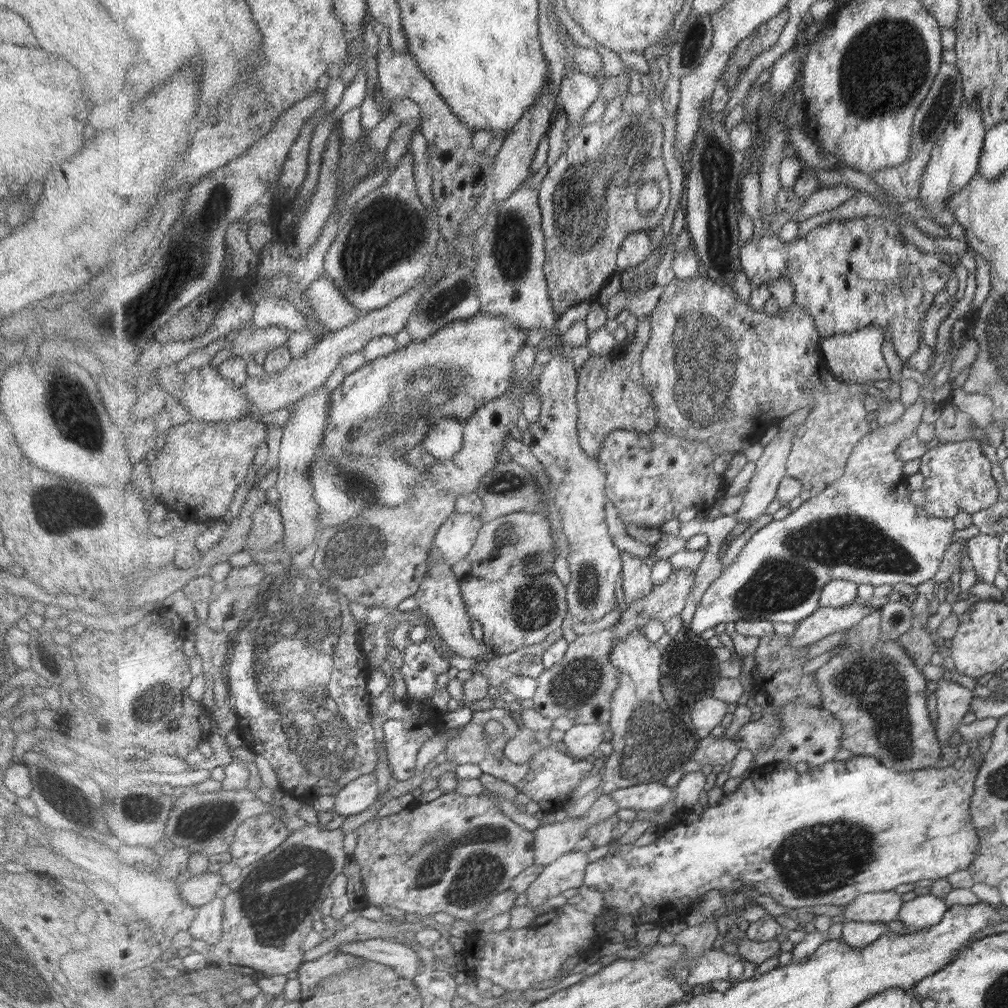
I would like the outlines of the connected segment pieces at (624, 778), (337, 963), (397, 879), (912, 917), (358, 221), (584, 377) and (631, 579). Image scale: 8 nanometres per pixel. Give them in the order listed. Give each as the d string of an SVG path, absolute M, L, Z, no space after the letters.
M634 630L627 638L618 638L614 641L610 661L622 672L622 677L611 701L612 719L609 728L614 734L611 742L614 750L611 755L604 758L605 766L601 771L599 797L640 784L664 783L669 774L673 774L694 758L700 743L699 736L689 733L687 726L677 718L677 714L669 708L669 704L663 698L664 694L661 692L663 649L657 643L649 641L643 631Z
M337 948L318 959L303 962L296 970L299 974L296 979L301 982L301 1000L299 1001L309 1000L319 988L321 981L335 974L343 974L360 964L362 964L360 957L341 952Z
M455 792L420 804L414 810L396 809L392 816L371 820L356 829L357 845L352 852L361 867L364 892L371 905L391 905L405 913L428 915L445 912L475 926L477 915L493 899L506 892L514 879L535 864L535 833L517 824L487 796L463 796Z
M933 894L917 896L903 905L897 919L888 923L889 932L909 934L934 927L945 918L949 907L945 900Z
M412 152L403 154L387 182L355 205L348 222L342 227L327 254L325 276L331 278L340 292L363 314L385 308L407 295L419 283L421 276L426 276L433 267L437 244L442 236L440 216L419 194L414 162Z
M650 316L643 317L637 325L636 338L625 350L608 356L590 355L578 369L578 433L583 450L591 458L598 458L603 441L613 431L648 433L659 425L655 400L643 386L642 358L647 343L651 341L651 328Z
M622 552L622 559L624 566L622 590L627 606L631 606L635 601L648 597L656 586L651 580L651 566L647 564L645 558Z

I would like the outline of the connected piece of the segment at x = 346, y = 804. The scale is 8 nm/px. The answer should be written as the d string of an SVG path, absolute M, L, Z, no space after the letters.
M377 774L361 776L335 797L334 808L331 812L344 817L361 814L369 806L373 806L380 795Z

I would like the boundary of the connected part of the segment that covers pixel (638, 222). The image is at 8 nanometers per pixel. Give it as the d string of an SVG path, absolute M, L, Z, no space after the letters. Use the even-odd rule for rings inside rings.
M647 114L635 116L635 120L619 120L616 118L608 125L597 122L585 125L576 136L567 142L567 147L564 148L556 163L549 168L547 175L540 184L539 202L542 211L542 227L546 233L547 260L545 263L545 273L550 288L551 301L554 302L555 310L559 314L559 317L565 314L565 310L569 310L569 308L575 307L583 301L596 300L603 288L610 283L610 280L618 272L618 256L626 238L630 234L650 228L653 229L661 222L661 218L665 216L665 212L669 208L669 198L671 198L671 182L669 182L669 174L667 174L665 162L663 162L663 158L661 157L661 154L663 154L661 146L663 146L663 126L657 120L653 120L651 116L647 116ZM649 182L658 182L658 185L661 187L662 197L659 206L653 212L646 213L639 208L637 193L642 186L645 186Z

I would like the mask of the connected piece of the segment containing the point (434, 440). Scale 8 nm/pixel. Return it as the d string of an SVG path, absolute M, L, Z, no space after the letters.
M449 416L438 420L422 442L438 462L451 460L464 447L465 420Z

